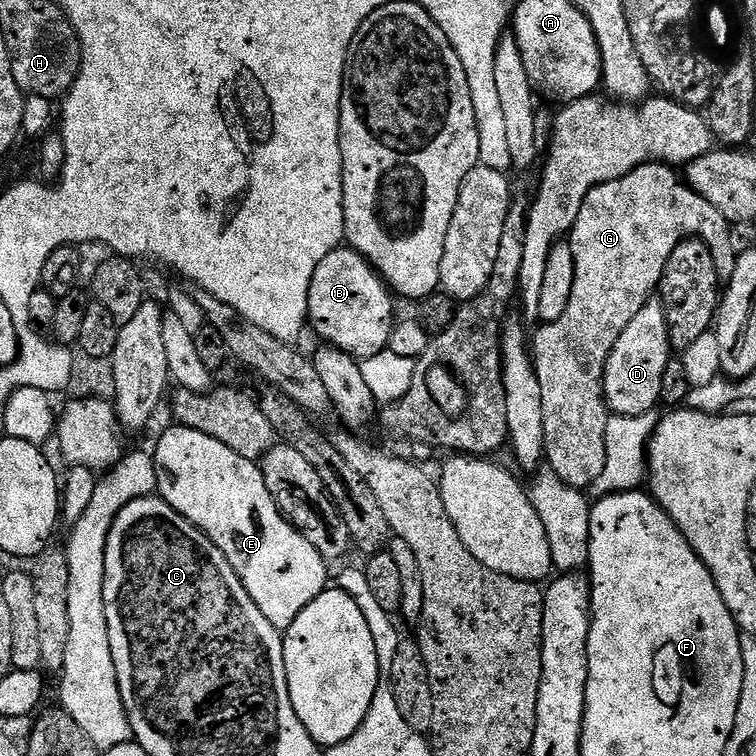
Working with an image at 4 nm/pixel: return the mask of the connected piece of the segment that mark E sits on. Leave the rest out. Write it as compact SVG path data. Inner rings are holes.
M171 427L161 434L160 441L154 447L158 474L156 492L161 500L178 510L178 514L182 514L182 518L189 520L196 528L201 528L210 542L222 550L258 610L266 614L270 626L287 630L294 618L298 618L298 614L302 614L302 610L306 610L306 606L310 606L310 602L324 592L329 583L329 565L322 554L318 554L310 542L306 542L302 533L285 520L270 490L266 490L264 475L260 473L257 461L234 454L230 446L218 442L218 438L210 438L210 434L202 434L193 428Z

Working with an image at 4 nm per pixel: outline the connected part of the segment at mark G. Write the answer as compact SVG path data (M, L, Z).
M643 164L635 168L630 174L626 174L614 182L606 182L602 186L590 190L590 194L586 194L586 202L582 202L582 210L578 210L578 218L574 222L570 233L570 243L574 254L574 286L571 291L570 302L567 303L566 310L563 311L560 318L556 321L541 323L535 329L535 331L537 330L536 336L534 332L534 337L530 344L536 365L536 373L538 374L538 382L542 386L542 419L544 425L546 425L546 434L544 435L546 464L552 474L560 478L562 482L569 484L572 488L591 489L594 478L598 478L598 474L602 474L602 466L606 466L606 424L610 415L608 403L604 397L606 358L610 358L610 350L614 350L614 342L618 342L618 334L622 334L622 330L626 330L626 326L630 326L631 320L638 315L638 310L642 310L642 306L646 306L646 302L653 299L654 293L659 289L662 274L666 270L666 262L670 258L670 254L674 254L674 246L678 246L683 240L693 238L702 240L714 258L714 266L717 274L720 275L721 281L727 282L730 276L734 274L738 247L736 248L735 242L732 241L733 225L728 223L725 216L718 214L718 210L714 210L714 206L710 206L710 202L706 202L706 198L702 198L702 194L695 192L682 179L681 173L679 176L676 172L679 171L667 164Z

